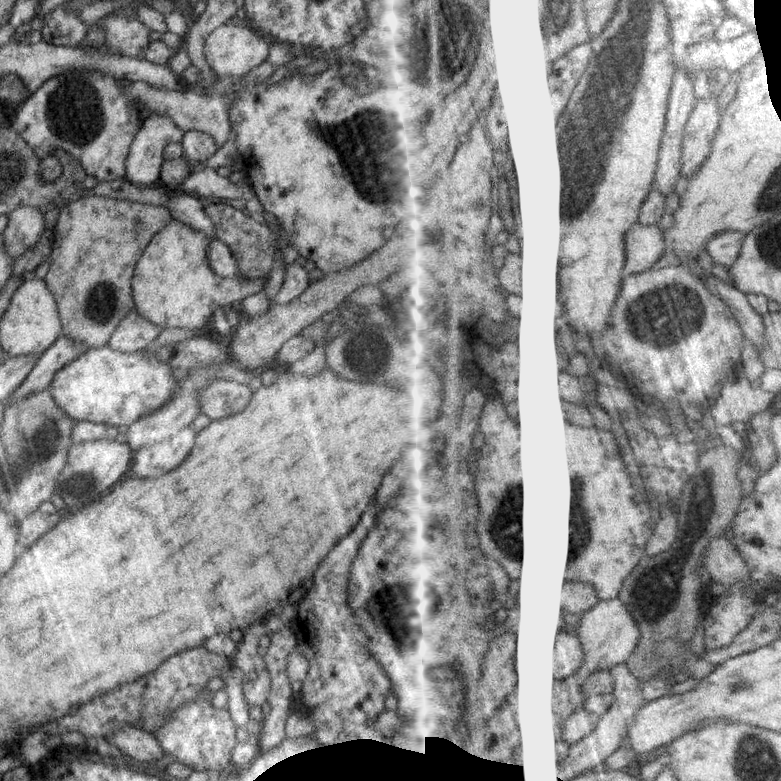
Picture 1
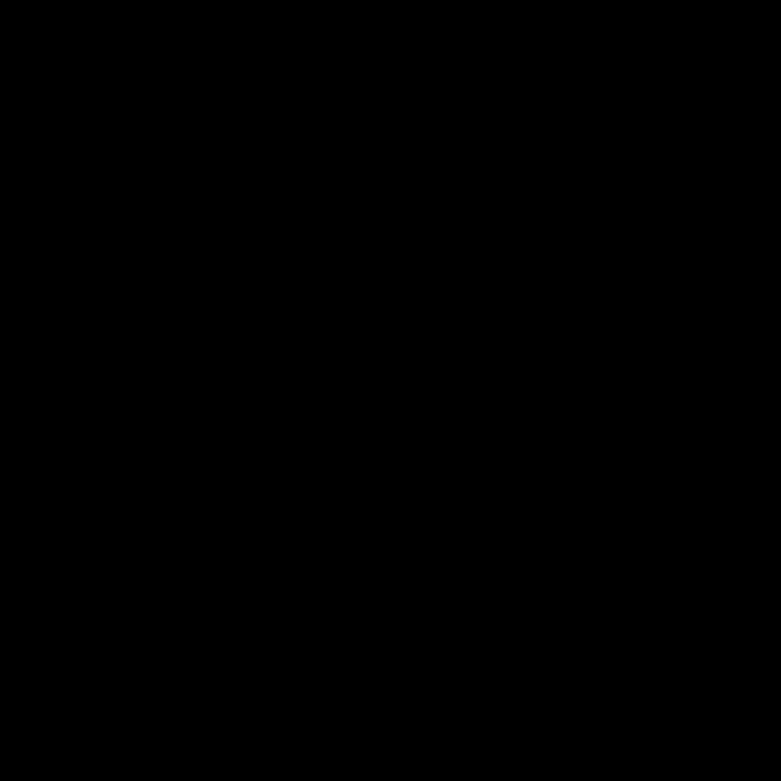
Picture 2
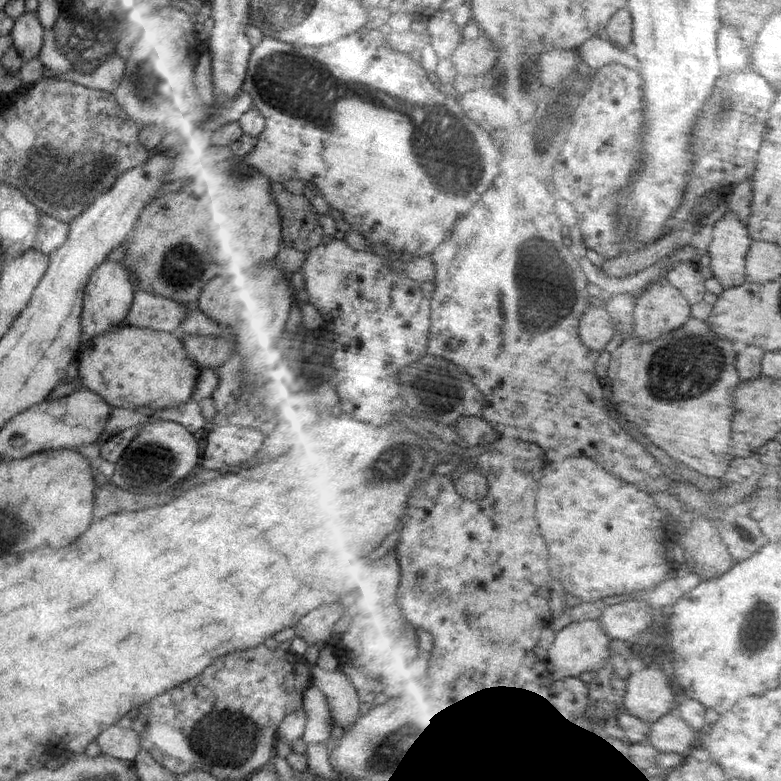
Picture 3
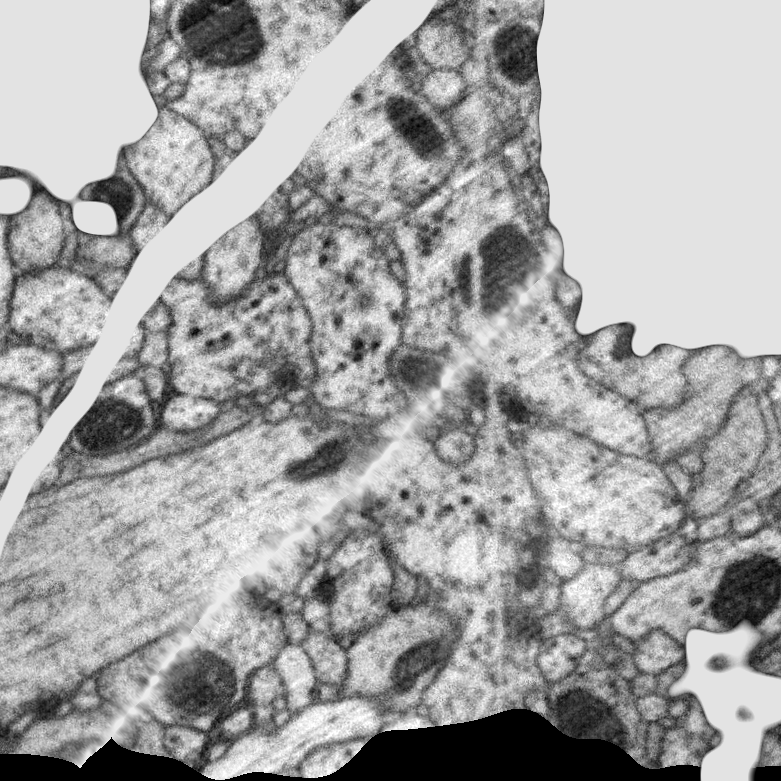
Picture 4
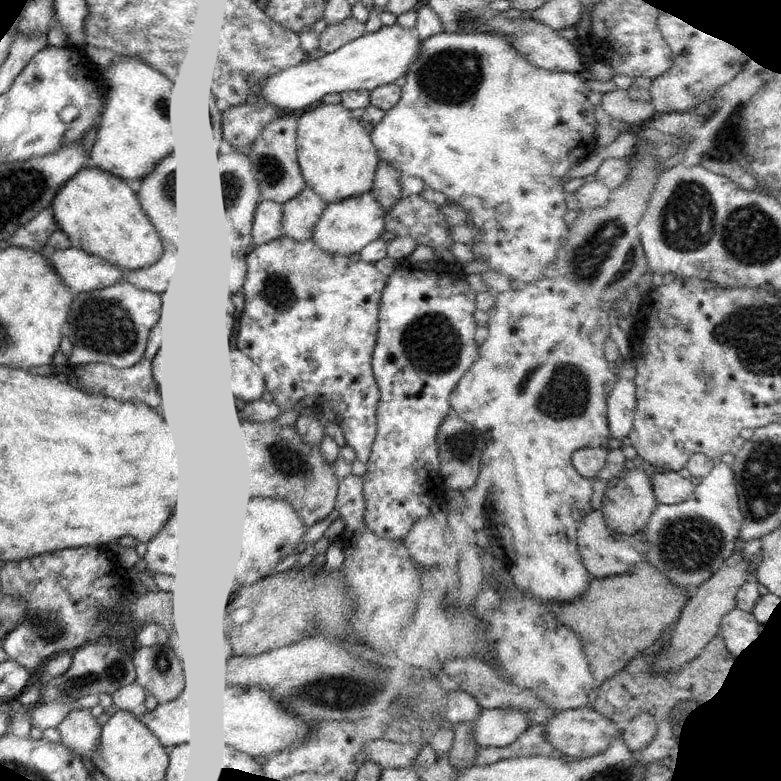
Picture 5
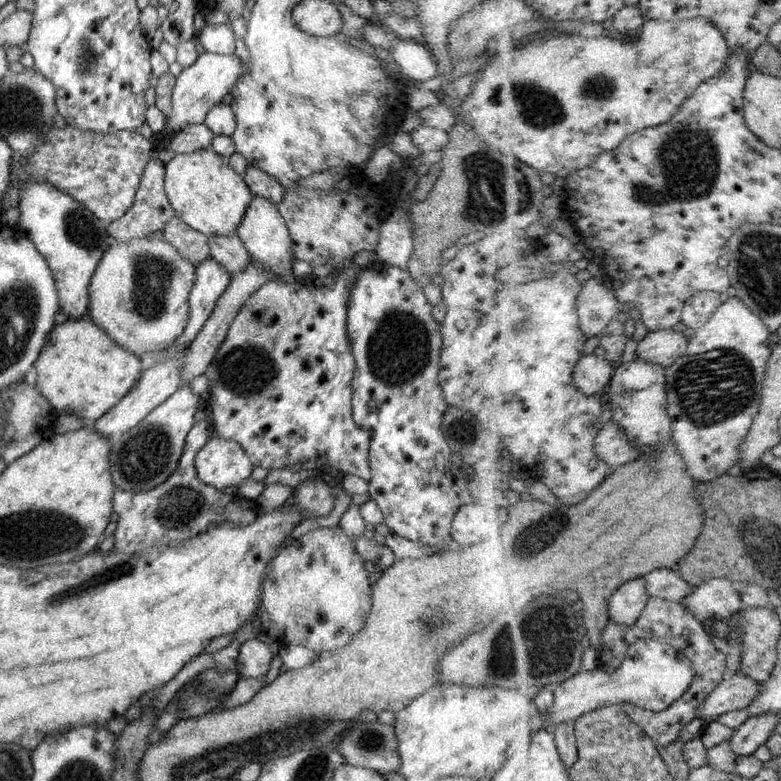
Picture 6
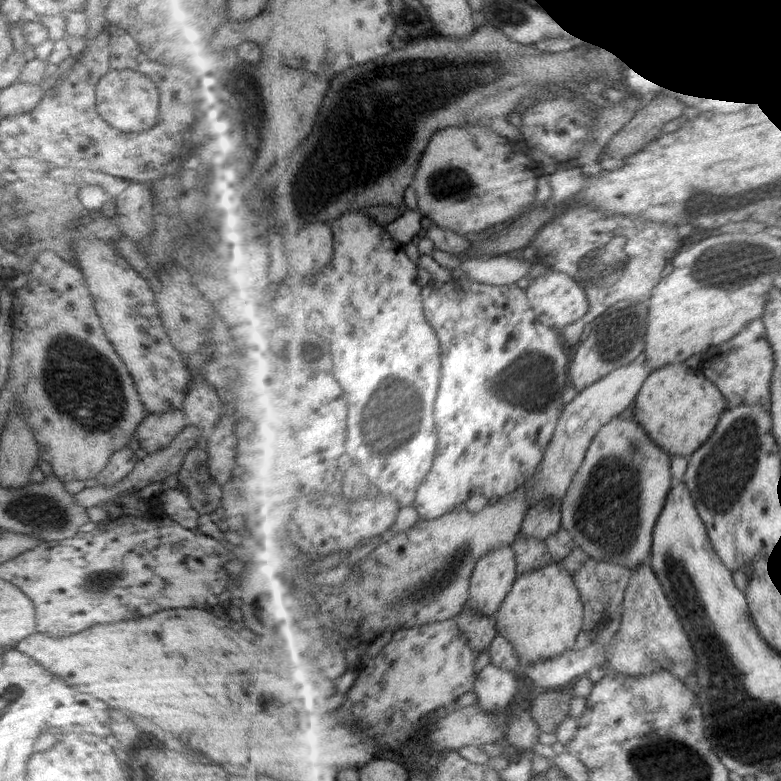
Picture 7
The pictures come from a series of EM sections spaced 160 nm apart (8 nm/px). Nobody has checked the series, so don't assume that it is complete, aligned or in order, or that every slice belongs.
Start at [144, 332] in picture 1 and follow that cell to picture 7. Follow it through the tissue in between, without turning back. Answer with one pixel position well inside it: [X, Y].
[530, 555]

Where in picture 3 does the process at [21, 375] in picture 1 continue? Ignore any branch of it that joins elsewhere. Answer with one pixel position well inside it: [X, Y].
[148, 312]

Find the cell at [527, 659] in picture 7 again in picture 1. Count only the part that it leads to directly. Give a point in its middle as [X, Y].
[173, 286]

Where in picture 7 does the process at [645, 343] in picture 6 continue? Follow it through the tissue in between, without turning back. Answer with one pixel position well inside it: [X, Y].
[154, 431]

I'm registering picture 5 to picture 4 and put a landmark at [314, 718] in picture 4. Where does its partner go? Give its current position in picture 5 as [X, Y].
[125, 708]

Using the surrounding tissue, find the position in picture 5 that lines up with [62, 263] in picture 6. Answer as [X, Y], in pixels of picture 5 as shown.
[122, 109]

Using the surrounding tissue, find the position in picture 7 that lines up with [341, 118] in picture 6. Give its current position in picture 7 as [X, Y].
[379, 675]

